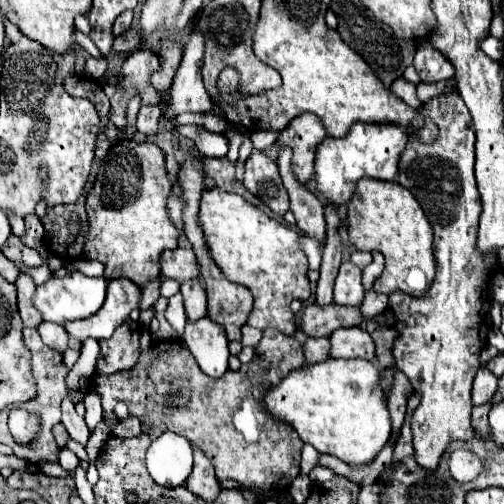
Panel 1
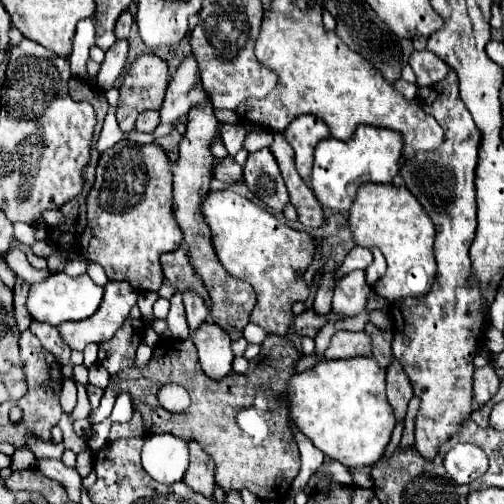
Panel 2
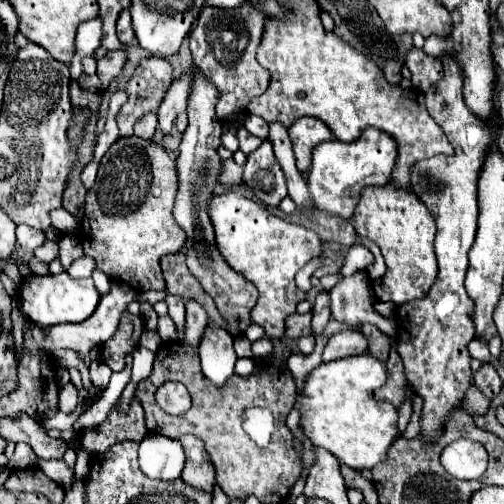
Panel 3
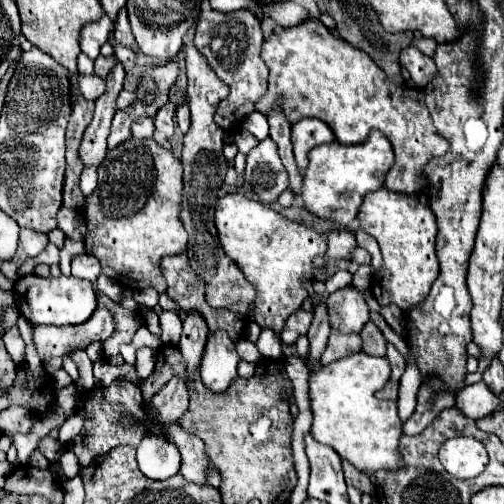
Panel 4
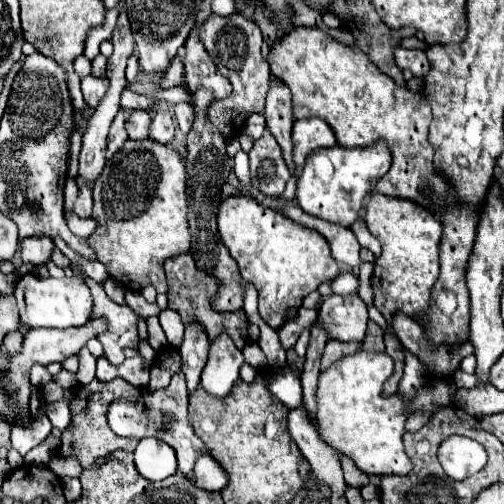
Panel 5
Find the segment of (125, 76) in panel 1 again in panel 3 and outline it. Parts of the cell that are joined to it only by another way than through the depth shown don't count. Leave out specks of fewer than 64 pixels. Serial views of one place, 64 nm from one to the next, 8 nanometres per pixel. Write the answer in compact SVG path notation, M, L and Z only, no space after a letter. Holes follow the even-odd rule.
M152 56L140 62L140 66L136 68L134 76L126 86L128 102L120 108L116 116L120 138L132 136L136 120L140 120L148 112L158 110L172 80L174 80L174 68L168 60Z

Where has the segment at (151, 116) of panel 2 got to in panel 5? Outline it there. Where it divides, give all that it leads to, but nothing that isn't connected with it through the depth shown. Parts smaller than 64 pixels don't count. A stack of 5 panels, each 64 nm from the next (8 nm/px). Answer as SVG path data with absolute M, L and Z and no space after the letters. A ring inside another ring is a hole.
M130 110L128 112L128 122L126 122L128 138L130 140L144 140L144 138L148 138L148 124L150 124L148 110Z

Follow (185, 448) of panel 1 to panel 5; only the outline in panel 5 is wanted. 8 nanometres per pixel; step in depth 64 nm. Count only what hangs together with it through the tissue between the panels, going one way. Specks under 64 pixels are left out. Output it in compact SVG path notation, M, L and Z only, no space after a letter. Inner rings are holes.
M152 436L140 438L134 450L134 464L136 470L150 482L164 480L176 472L176 456L174 450Z

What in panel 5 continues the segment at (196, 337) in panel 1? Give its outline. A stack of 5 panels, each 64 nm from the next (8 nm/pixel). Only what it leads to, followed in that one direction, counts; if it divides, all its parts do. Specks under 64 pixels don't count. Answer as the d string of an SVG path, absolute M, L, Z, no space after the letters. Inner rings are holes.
M218 336L210 344L208 364L202 372L200 386L214 398L226 398L240 378L240 366L244 364L242 352L232 344L230 336Z

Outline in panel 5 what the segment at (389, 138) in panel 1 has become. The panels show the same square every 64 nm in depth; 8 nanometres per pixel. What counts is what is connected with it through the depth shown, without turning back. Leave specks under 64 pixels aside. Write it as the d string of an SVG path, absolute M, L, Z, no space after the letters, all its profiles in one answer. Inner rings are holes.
M384 142L374 144L372 148L322 148L308 154L302 174L298 176L296 202L298 206L328 222L350 226L362 208L362 200L372 192L374 184L388 172L390 168L390 150Z

